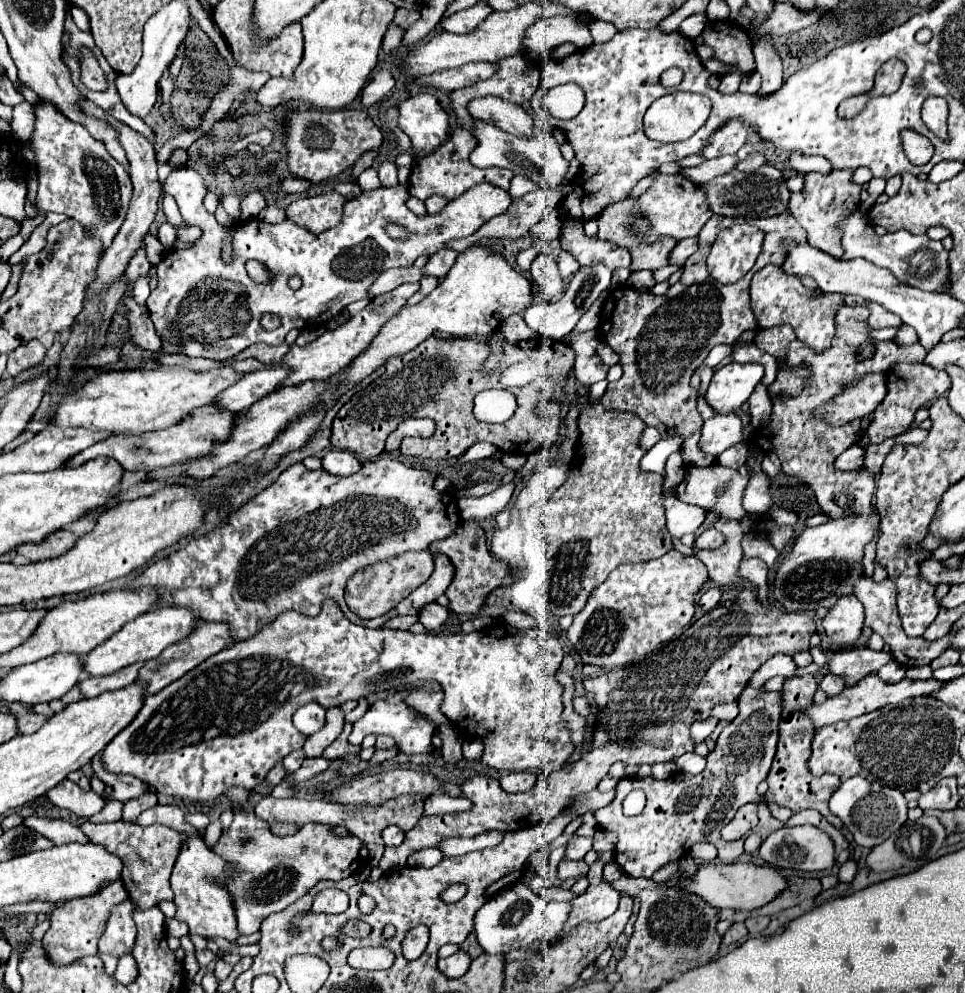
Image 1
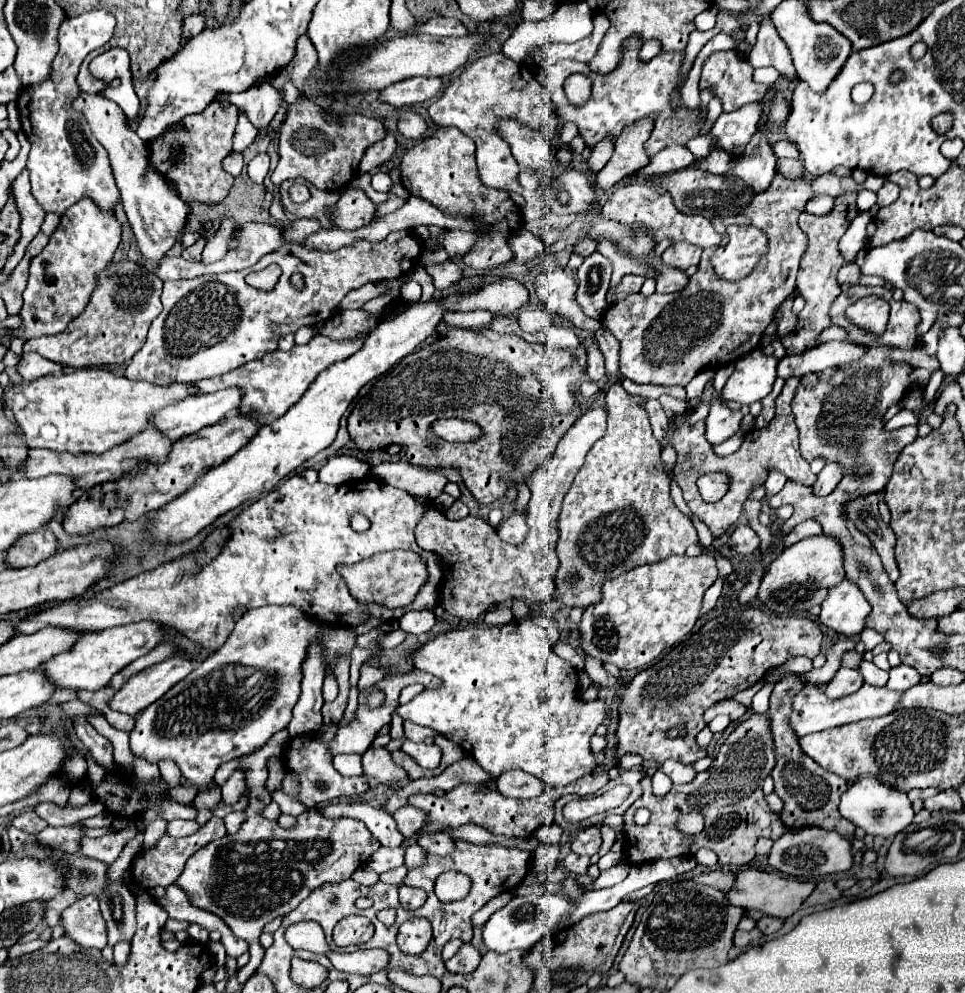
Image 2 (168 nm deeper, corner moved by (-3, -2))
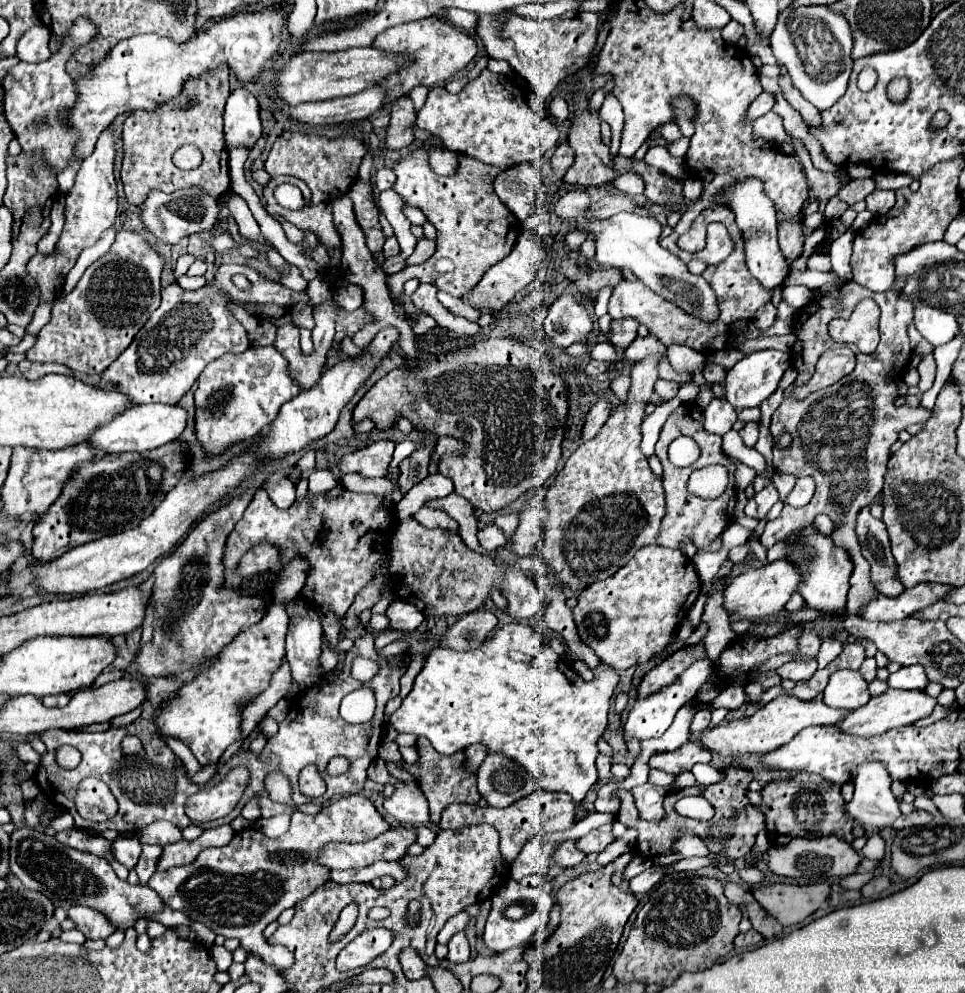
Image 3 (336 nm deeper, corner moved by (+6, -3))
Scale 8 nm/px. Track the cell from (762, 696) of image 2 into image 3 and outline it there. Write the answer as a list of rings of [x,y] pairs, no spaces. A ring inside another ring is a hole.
[[[795,660],[795,662],[787,662],[785,666],[777,668],[777,674],[781,678],[789,678],[793,682],[805,682],[815,674],[815,670],[817,670],[817,660],[811,660],[811,662],[809,660],[807,662]]]

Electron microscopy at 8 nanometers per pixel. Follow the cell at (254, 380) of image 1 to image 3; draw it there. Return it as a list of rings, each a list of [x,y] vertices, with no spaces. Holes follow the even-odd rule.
[[[145,404],[133,406],[127,412],[115,416],[109,424],[97,428],[85,442],[103,454],[123,454],[123,452],[147,452],[159,448],[167,442],[179,438],[187,424],[187,412],[181,406],[165,406],[165,404]]]

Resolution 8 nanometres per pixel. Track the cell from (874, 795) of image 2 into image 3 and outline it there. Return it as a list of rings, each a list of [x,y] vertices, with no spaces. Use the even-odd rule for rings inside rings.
[[[881,760],[861,762],[853,784],[855,796],[845,804],[845,810],[859,824],[883,828],[901,816],[899,802],[891,792],[891,776]]]

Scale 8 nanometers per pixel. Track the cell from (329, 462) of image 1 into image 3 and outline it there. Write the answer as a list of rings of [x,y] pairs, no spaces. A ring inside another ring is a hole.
[[[315,470],[309,476],[309,494],[321,494],[331,490],[337,484],[337,478],[329,470]]]

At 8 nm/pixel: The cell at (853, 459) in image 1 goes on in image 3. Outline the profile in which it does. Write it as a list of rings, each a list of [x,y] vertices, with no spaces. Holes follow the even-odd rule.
[[[797,478],[795,488],[785,496],[785,504],[805,506],[811,496],[813,496],[813,480],[811,478]]]

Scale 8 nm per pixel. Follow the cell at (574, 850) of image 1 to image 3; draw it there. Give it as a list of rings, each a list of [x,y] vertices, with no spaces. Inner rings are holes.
[[[593,830],[593,832],[589,832],[587,836],[583,836],[583,838],[579,838],[577,840],[577,848],[579,850],[583,850],[585,854],[591,854],[591,852],[601,852],[601,850],[605,850],[611,842],[615,840],[615,836],[611,834],[611,832],[599,832],[599,830]]]

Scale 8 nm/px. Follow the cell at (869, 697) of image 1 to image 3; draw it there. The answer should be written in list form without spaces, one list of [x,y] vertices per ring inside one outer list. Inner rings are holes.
[[[775,698],[761,710],[757,710],[753,716],[743,716],[737,720],[729,720],[725,724],[713,726],[705,730],[699,736],[699,742],[707,746],[711,752],[719,756],[741,756],[741,754],[767,754],[771,750],[781,748],[785,742],[789,742],[797,732],[801,732],[807,726],[833,726],[833,722],[839,722],[849,710],[837,710],[829,708],[819,698],[815,702],[797,702],[797,698]]]

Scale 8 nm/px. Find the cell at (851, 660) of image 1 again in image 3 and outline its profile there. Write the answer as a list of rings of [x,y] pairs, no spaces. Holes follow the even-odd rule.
[[[835,638],[823,640],[823,644],[821,644],[821,650],[819,650],[819,654],[817,654],[819,668],[825,668],[825,666],[827,666],[831,660],[835,660],[835,658],[839,656],[841,648],[843,648],[843,644],[841,644],[839,640],[835,640]]]

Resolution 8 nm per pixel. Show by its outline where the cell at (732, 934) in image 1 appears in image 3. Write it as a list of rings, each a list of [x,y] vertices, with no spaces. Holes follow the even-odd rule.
[[[749,930],[749,932],[739,934],[739,936],[735,938],[735,948],[743,948],[743,946],[757,946],[757,944],[761,944],[761,942],[763,942],[763,936],[761,936],[759,932],[755,932],[755,930]]]

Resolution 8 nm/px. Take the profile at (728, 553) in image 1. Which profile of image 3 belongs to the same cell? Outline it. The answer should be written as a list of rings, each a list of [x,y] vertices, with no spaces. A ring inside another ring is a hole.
[[[649,354],[647,358],[631,364],[633,402],[629,402],[629,406],[619,406],[605,422],[601,432],[571,454],[547,490],[545,510],[549,512],[549,518],[545,520],[545,546],[541,550],[541,556],[561,578],[561,582],[573,592],[581,592],[589,584],[613,576],[633,558],[641,546],[655,544],[655,536],[665,514],[665,494],[661,480],[651,472],[647,458],[639,450],[639,442],[643,410],[647,406],[649,394],[653,392],[653,384],[659,378],[659,360],[661,354]]]

